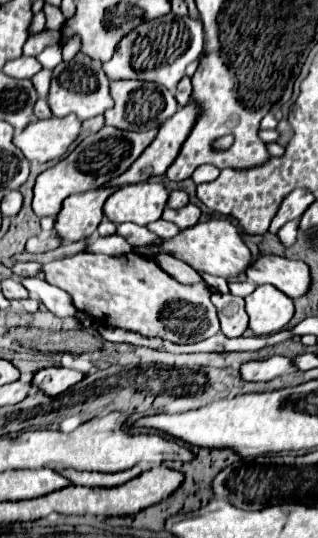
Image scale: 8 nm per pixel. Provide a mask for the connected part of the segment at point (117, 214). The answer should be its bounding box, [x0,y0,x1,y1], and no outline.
[104,182,168,226]

